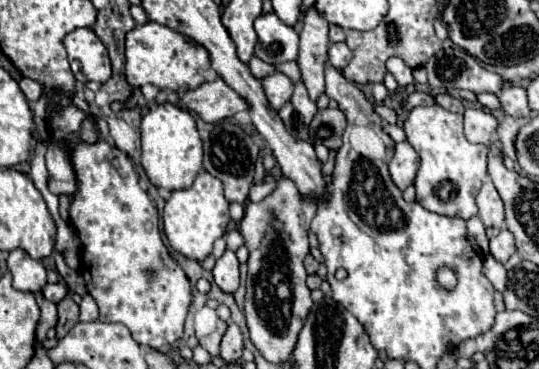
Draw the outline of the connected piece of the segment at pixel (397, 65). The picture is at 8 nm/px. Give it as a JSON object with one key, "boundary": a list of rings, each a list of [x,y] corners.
{"boundary":[[[393,58],[393,60],[389,60],[387,68],[389,68],[389,72],[397,78],[399,86],[403,86],[403,88],[405,88],[407,84],[411,84],[411,82],[413,82],[413,74],[411,74],[411,70],[403,64],[403,60]]]}

